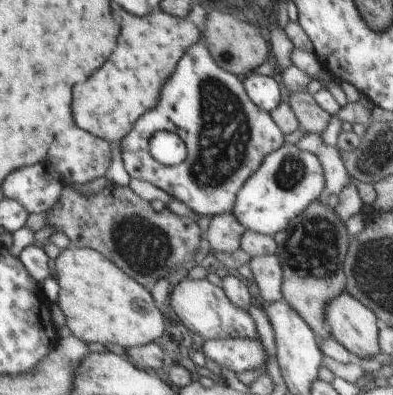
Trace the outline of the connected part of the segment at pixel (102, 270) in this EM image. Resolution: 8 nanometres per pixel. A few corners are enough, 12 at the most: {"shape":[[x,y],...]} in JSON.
{"shape":[[91,248],[55,258],[57,305],[86,344],[156,342],[151,291]]}

